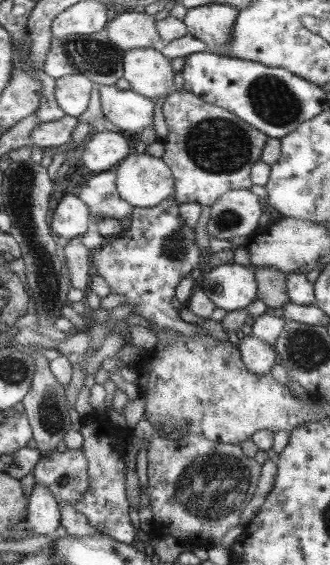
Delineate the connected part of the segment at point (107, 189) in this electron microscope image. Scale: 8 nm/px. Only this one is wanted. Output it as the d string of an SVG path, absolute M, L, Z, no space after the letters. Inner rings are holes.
M113 169L110 171L111 173L99 173L99 175L93 175L93 177L81 187L78 195L89 207L89 215L99 217L99 219L117 219L117 221L125 223L132 215L133 207L127 200L120 197L116 187L116 174Z

